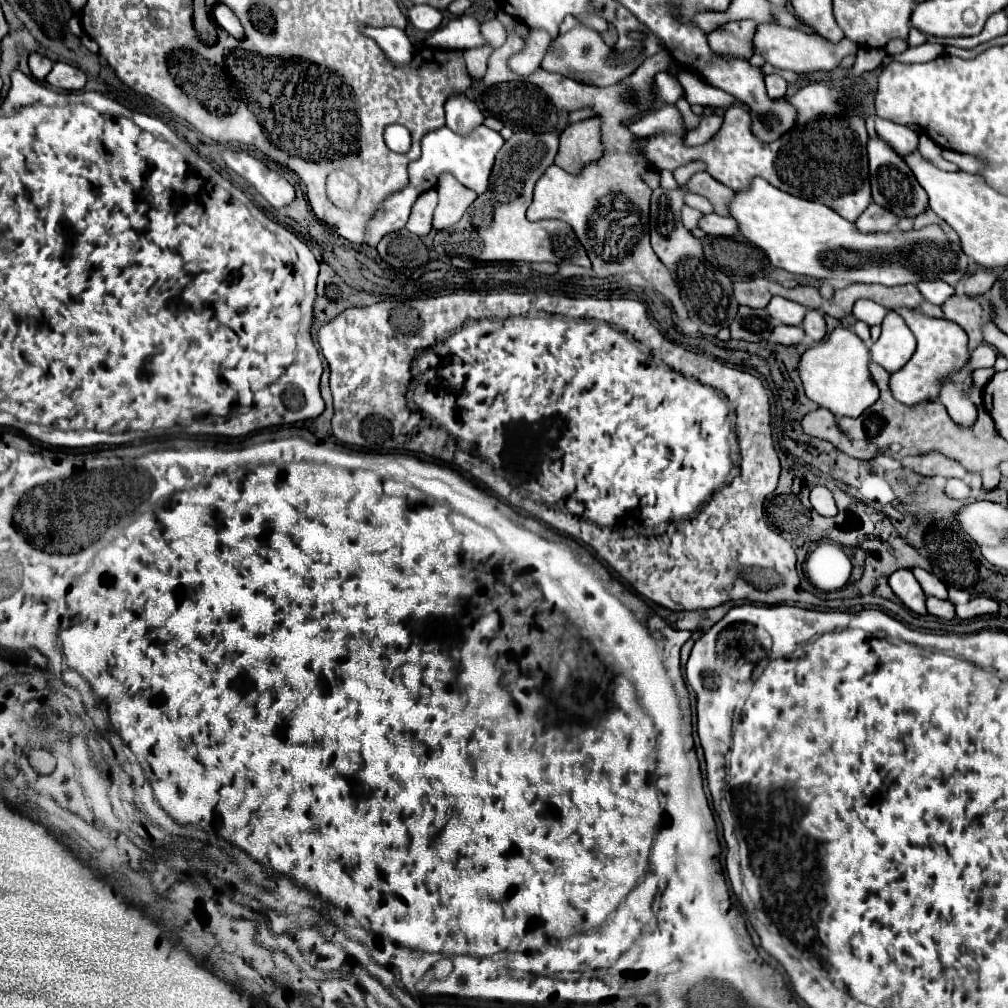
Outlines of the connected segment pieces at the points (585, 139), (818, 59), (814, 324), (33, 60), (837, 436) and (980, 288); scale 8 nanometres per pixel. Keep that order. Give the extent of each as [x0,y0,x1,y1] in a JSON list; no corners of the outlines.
[[556,118,602,174],[754,24,858,74],[802,310,826,342],[28,54,52,82],[800,408,854,456],[964,270,996,296]]

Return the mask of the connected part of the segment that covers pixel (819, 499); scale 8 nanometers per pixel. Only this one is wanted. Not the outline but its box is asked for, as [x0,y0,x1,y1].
[810,486,836,516]

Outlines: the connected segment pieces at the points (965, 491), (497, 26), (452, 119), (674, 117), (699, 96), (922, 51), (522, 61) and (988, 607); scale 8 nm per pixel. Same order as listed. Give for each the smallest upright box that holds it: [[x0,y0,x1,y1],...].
[[944,480,970,498],[480,20,506,48],[446,96,484,134],[628,106,684,138],[677,71,736,107],[893,42,944,64],[508,28,554,76],[956,596,998,620]]

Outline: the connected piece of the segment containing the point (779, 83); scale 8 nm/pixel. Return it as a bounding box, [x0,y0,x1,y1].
[766,74,786,100]

